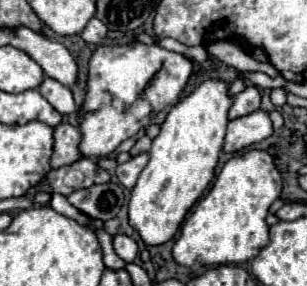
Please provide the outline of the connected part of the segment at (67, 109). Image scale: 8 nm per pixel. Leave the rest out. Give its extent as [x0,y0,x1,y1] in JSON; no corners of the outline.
[38,78,76,114]

